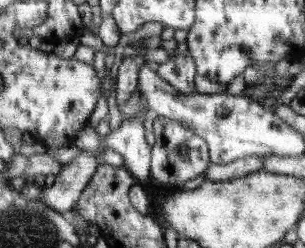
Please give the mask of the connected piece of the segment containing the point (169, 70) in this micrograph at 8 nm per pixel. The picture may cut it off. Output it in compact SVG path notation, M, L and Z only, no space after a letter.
M177 48L171 49L168 53L171 57L167 62L159 64L157 74L180 93L195 93L197 67L195 67L195 59L191 57L191 53L188 51L187 54L183 54Z

